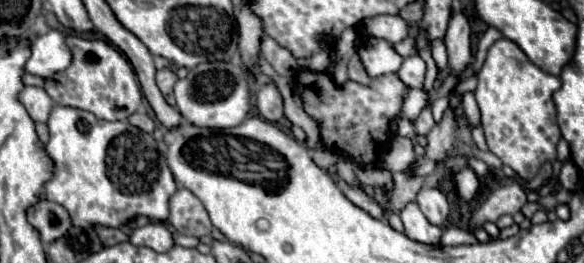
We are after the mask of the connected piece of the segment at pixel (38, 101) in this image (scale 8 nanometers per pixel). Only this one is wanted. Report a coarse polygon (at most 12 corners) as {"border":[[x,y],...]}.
{"border":[[25,86],[19,102],[33,122],[47,122],[53,100],[39,86]]}

